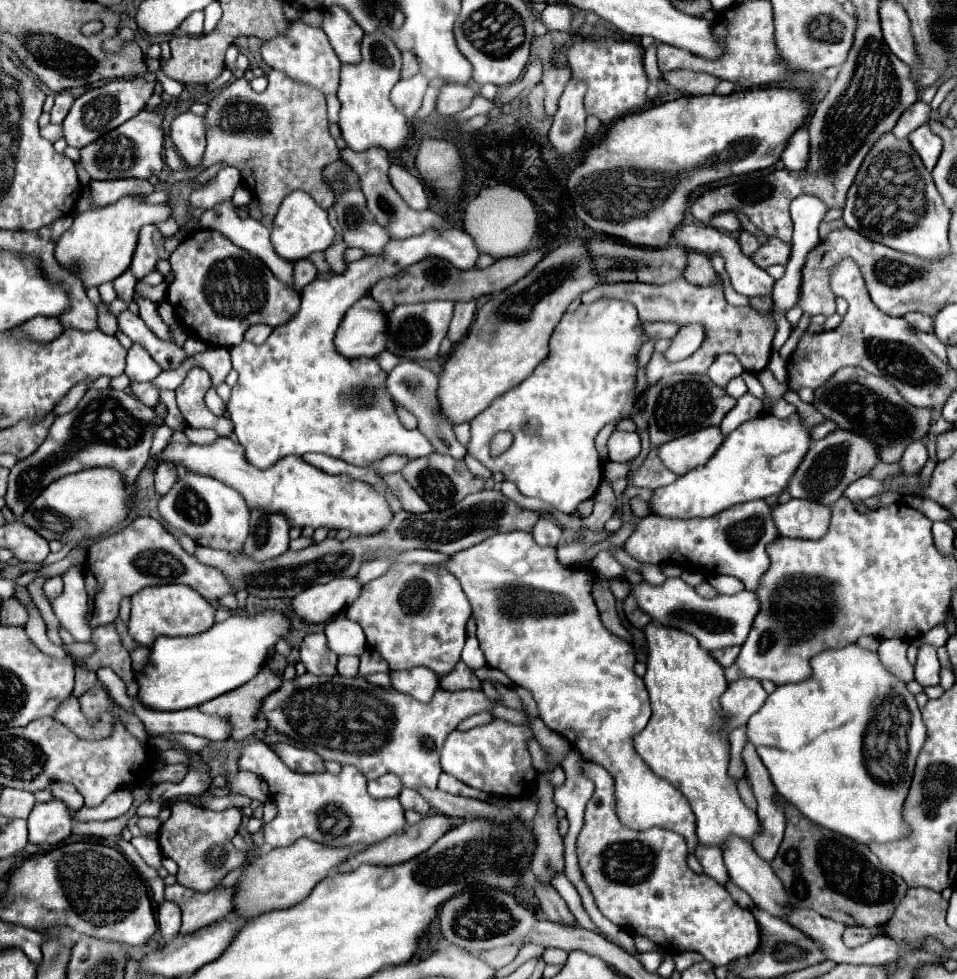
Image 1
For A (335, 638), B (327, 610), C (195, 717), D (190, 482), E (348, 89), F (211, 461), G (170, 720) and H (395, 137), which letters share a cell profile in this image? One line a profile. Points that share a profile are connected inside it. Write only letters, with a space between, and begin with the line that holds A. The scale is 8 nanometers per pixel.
A
B
C G
D
E H
F

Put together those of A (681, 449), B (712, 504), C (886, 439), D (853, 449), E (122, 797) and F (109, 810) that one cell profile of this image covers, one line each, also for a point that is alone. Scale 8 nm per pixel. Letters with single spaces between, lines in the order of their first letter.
A
B
C
D
E F

